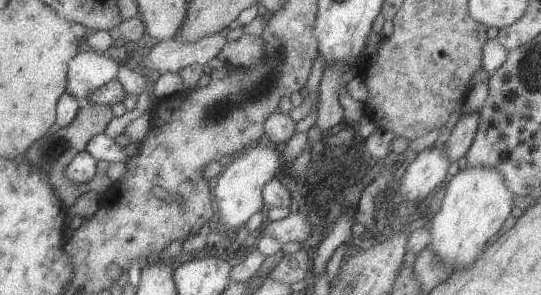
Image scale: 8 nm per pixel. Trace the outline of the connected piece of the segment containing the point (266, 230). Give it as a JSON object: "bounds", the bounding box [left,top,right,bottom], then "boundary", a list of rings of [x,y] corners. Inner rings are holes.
{"bounds":[258,208,311,244],"boundary":[[[294,208],[287,217],[276,221],[266,221],[258,232],[260,236],[277,239],[281,244],[290,241],[302,242],[308,238],[311,229],[305,213]]]}

